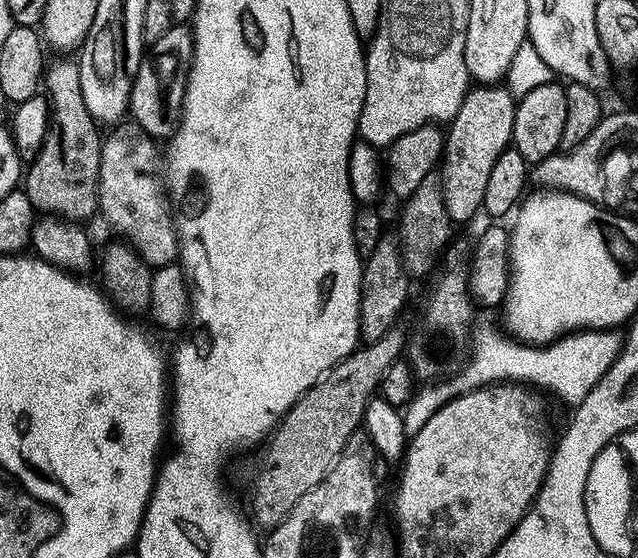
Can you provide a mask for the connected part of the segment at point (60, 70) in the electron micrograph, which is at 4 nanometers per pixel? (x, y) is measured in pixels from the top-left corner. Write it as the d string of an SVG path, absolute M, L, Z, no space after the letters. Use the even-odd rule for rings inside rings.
M60 56L57 62L49 61L43 71L42 90L48 100L50 117L44 143L35 158L27 163L26 173L22 178L22 189L37 212L46 216L66 218L77 224L87 223L87 218L97 213L100 205L100 143L102 130L99 130L97 119L86 108L80 83L80 63L68 56Z

